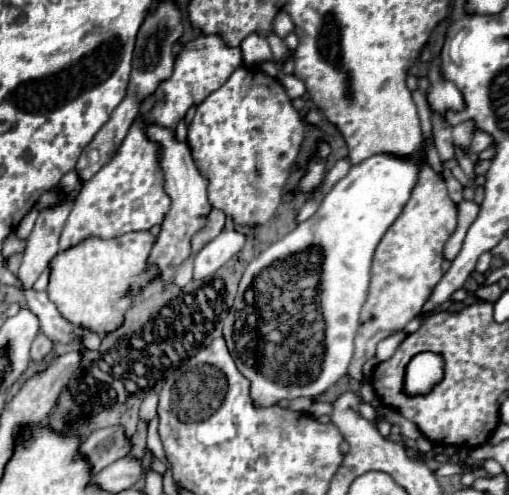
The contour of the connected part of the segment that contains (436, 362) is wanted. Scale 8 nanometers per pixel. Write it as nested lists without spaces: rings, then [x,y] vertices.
[[[419,353],[411,359],[405,373],[405,393],[425,395],[443,379],[443,359],[437,353]]]

